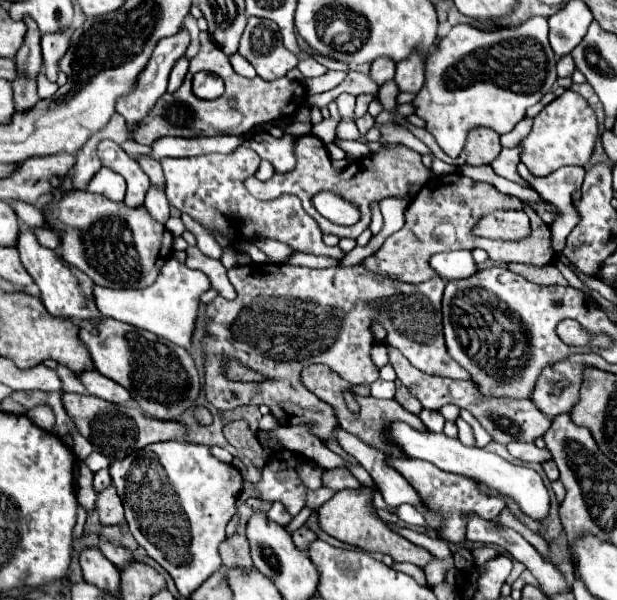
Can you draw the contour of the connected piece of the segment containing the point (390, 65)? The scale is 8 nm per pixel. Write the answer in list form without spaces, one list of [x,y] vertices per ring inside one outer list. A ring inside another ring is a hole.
[[[377,58],[371,64],[371,78],[381,86],[383,82],[391,80],[395,76],[395,62],[391,62],[391,58]]]

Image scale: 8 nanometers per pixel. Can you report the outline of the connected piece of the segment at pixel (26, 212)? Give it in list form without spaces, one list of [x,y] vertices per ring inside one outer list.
[[[15,201],[13,203],[13,208],[23,224],[31,228],[43,227],[45,219],[40,209],[20,201]]]

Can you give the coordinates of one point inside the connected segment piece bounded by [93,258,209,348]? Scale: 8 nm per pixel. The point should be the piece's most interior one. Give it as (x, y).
(168, 307)

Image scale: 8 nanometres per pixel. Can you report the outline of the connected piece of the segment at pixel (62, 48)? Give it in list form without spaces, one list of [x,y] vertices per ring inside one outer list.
[[[43,34],[40,42],[43,48],[43,68],[45,76],[51,82],[56,82],[59,67],[58,62],[63,58],[69,46],[69,36],[67,34]]]

